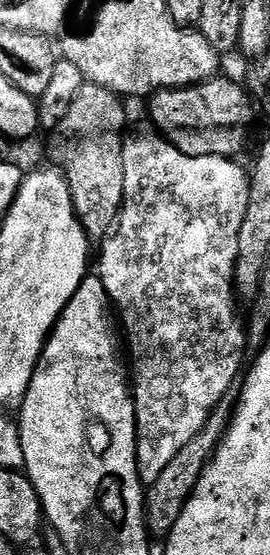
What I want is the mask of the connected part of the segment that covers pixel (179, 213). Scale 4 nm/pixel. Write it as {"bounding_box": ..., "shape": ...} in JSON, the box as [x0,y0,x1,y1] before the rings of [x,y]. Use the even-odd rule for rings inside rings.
{"bounding_box":[97,131,251,486],"shape":[[[158,131],[139,132],[136,136],[128,135],[123,141],[123,161],[125,162],[125,194],[123,195],[123,209],[119,211],[118,221],[113,231],[102,241],[103,253],[99,256],[99,268],[97,274],[103,280],[103,285],[107,291],[107,297],[111,300],[114,311],[117,313],[118,319],[121,321],[122,331],[125,333],[125,344],[131,347],[131,364],[129,360],[129,372],[133,377],[133,395],[135,397],[135,425],[137,426],[137,470],[139,476],[143,480],[144,485],[149,486],[153,482],[157,482],[157,478],[161,478],[161,473],[165,470],[165,466],[169,466],[169,462],[173,462],[173,457],[183,449],[188,442],[193,442],[193,438],[197,438],[197,434],[201,434],[201,426],[205,426],[205,422],[209,422],[209,418],[213,414],[213,410],[217,406],[217,402],[221,402],[221,398],[225,398],[227,392],[232,391],[236,386],[235,379],[244,371],[243,368],[243,352],[248,351],[247,347],[247,330],[245,327],[244,317],[239,317],[239,308],[235,305],[237,301],[237,293],[235,290],[235,267],[237,266],[237,254],[239,253],[239,243],[241,242],[241,226],[245,223],[245,212],[249,210],[249,190],[251,189],[251,177],[248,169],[242,168],[235,158],[225,156],[190,156],[181,150],[177,150],[177,146],[173,146],[168,142],[167,137]]]}

